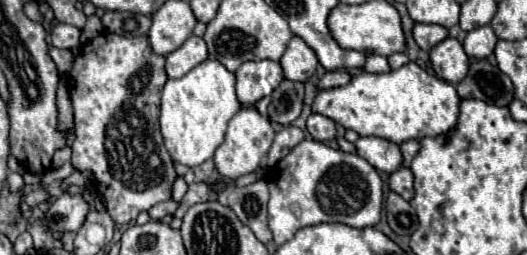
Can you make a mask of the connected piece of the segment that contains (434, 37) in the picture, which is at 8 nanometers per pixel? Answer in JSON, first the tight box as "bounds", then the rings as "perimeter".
{"bounds":[413,23,447,51],"perimeter":[[[417,23],[413,27],[413,39],[415,39],[415,43],[423,51],[429,51],[433,45],[443,41],[445,37],[447,37],[447,29],[441,27],[441,25],[423,25],[423,23]]]}

